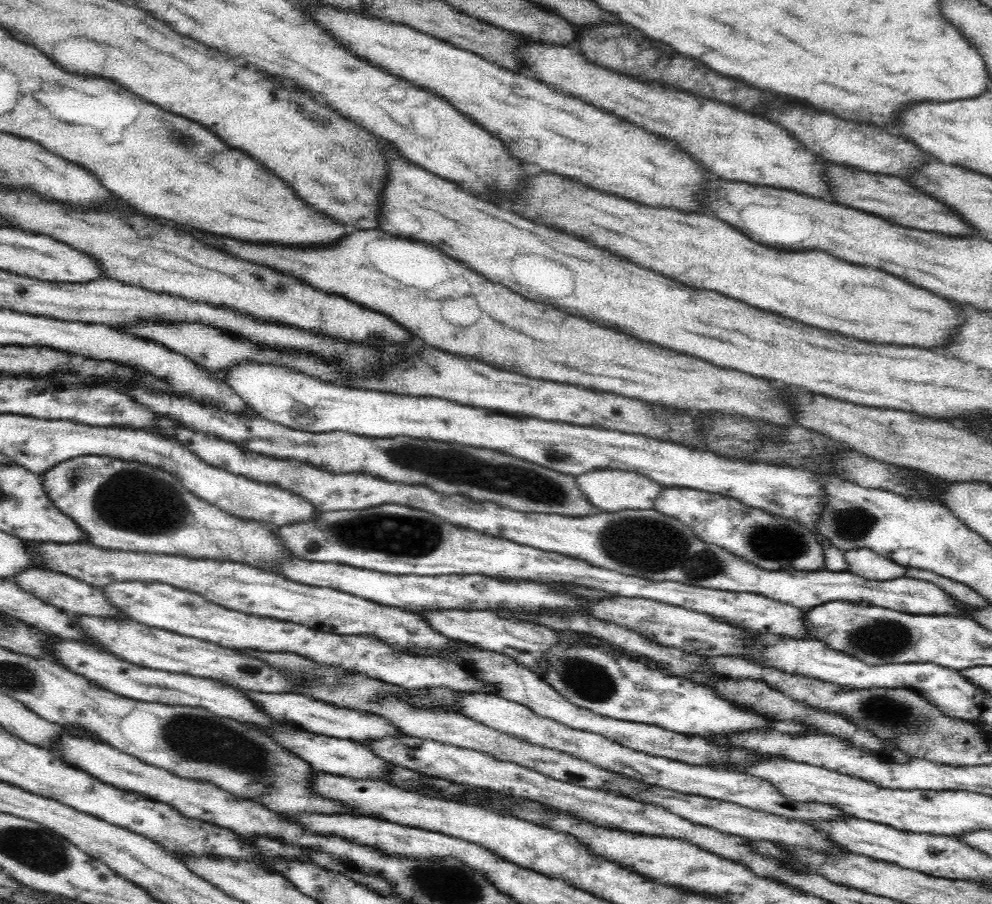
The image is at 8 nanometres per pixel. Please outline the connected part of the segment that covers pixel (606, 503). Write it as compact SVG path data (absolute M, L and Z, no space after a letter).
M615 468L588 470L576 478L580 491L586 495L594 507L603 513L654 509L655 502L663 489L658 482L654 482L638 472L616 470Z

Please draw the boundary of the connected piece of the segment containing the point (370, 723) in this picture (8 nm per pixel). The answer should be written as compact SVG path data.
M244 692L255 700L274 720L279 720L291 726L302 728L308 732L324 735L340 740L351 740L357 743L385 739L386 737L401 737L403 732L386 720L383 716L376 716L367 712L342 708L315 699L303 693L262 694L256 692Z

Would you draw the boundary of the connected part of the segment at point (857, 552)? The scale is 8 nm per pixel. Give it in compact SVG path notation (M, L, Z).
M858 548L844 551L846 571L860 577L876 582L894 580L905 576L908 567L896 564L879 553L868 548Z

